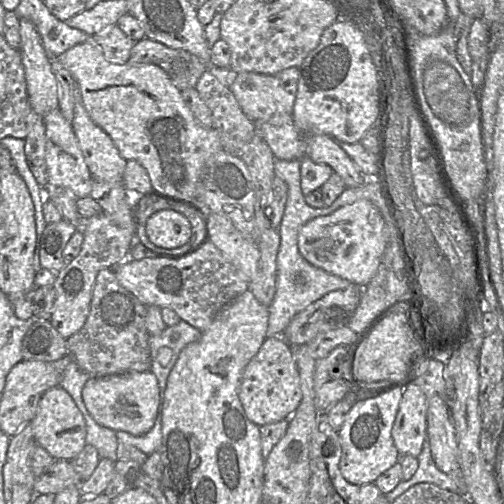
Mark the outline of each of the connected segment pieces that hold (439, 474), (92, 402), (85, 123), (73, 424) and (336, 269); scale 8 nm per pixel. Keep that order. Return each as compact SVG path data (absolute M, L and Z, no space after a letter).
M428 438L425 439L422 451L417 456L417 459L419 465L415 474L409 480L401 481L389 493L384 494L390 503L407 491L410 487L421 482L433 483L442 489L459 493L459 489L454 480L436 466L431 454Z
M126 372L90 378L82 390L83 402L92 418L101 426L141 436L155 424L159 408L159 384L150 372Z
M74 80L72 127L93 179L122 182L127 160L121 157L111 137L88 115Z
M55 386L44 392L38 403L35 417L29 423L34 441L55 459L71 460L86 445L86 423L83 414L72 397L61 386Z
M357 200L329 215L308 221L299 231L298 248L312 265L365 287L376 275L385 250L384 219L372 202Z

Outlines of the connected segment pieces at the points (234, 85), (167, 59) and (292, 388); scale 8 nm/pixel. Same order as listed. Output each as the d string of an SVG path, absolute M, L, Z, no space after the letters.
M290 67L273 75L241 72L232 74L229 88L243 113L253 122L264 121L274 126L293 123L293 107L296 99L300 68Z
M147 37L135 42L130 51L130 63L155 64L163 69L181 91L195 88L208 66L195 55L173 49Z
M269 336L246 365L239 389L239 399L247 418L257 426L289 419L298 408L302 391L299 372L290 344L283 336Z

